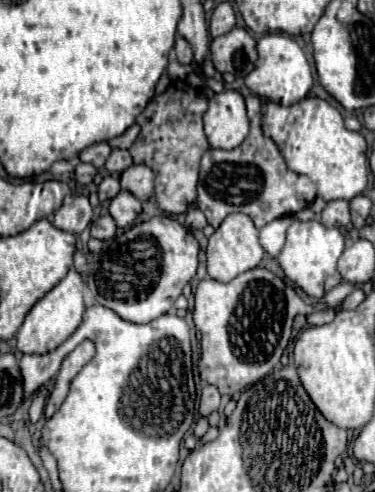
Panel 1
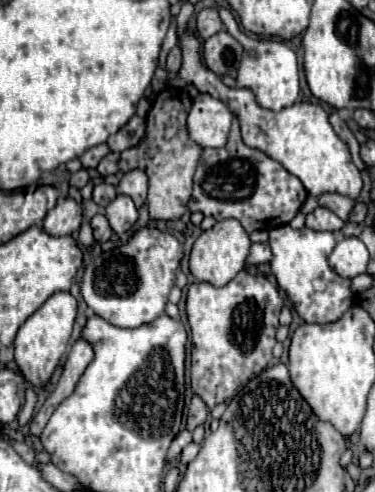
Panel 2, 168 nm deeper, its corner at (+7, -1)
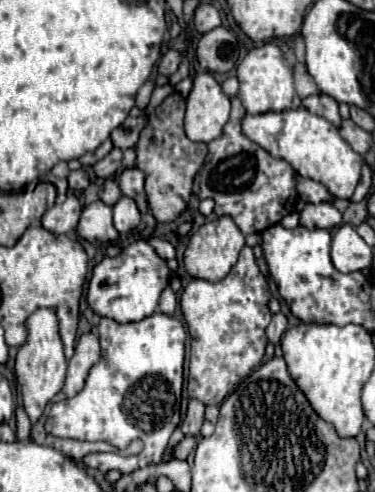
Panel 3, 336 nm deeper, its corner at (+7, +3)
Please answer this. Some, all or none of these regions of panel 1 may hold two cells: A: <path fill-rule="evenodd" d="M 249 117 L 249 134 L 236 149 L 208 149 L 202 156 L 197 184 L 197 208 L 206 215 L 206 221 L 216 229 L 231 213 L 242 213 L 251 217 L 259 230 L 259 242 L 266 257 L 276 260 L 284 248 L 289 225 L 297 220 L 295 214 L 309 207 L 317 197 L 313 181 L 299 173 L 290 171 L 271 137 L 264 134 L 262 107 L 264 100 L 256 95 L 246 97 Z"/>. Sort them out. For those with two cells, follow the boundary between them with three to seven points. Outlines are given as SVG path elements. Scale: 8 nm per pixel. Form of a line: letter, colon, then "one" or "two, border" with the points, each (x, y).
A: two, border (294, 215), (285, 214), (278, 216), (258, 229)

